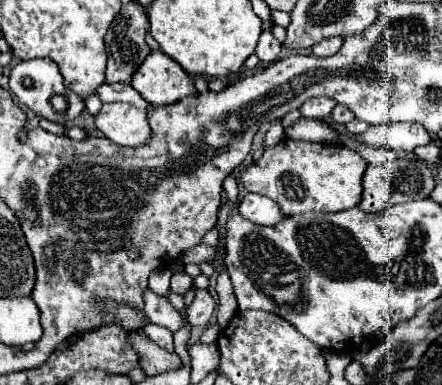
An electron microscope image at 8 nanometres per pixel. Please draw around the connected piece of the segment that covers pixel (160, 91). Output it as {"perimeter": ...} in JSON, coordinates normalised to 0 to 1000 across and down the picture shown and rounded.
{"perimeter":[[[364,130],[342,135],[314,182],[301,192],[296,223],[342,270],[373,275],[396,270],[423,249],[446,249],[437,203]]]}

